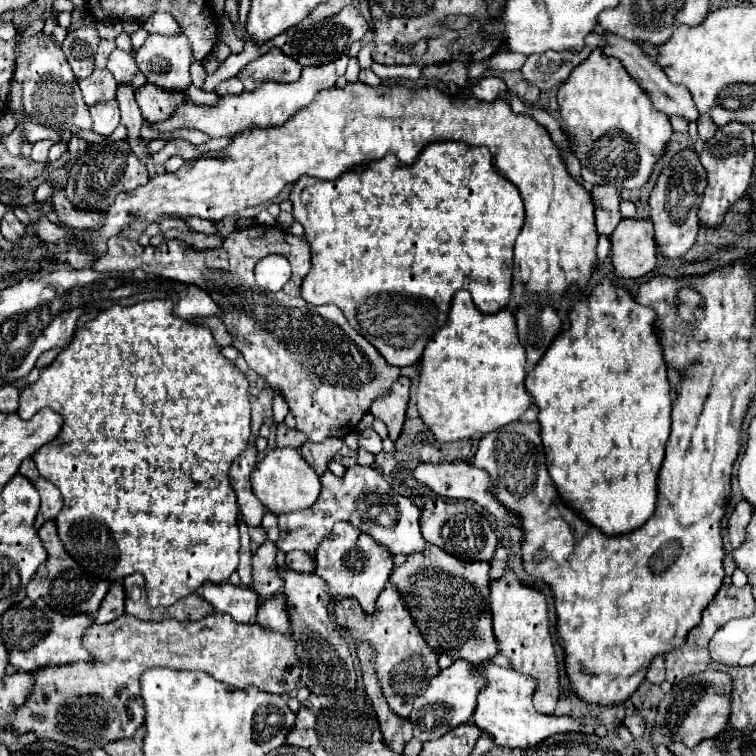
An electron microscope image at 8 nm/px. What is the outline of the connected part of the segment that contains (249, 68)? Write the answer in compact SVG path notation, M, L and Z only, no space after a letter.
M272 47L268 53L242 67L238 79L242 81L246 91L254 91L264 81L278 81L278 83L298 81L300 71L302 67L292 57L286 57L280 49Z

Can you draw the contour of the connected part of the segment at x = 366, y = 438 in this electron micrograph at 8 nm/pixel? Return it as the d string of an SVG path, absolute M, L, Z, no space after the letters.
M374 429L362 431L362 435L360 435L360 447L368 449L370 453L376 455L376 453L382 451L382 439L380 439L380 435Z

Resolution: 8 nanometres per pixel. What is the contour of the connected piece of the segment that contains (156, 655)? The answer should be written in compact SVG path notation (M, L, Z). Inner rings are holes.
M212 613L200 621L140 621L130 615L122 615L106 625L92 625L84 637L84 645L94 657L92 663L72 663L62 667L46 667L36 675L34 691L28 697L26 705L18 709L12 719L12 731L28 733L34 731L40 739L50 739L68 747L78 749L80 753L90 753L94 747L104 747L110 741L130 739L136 729L144 723L144 705L140 697L140 675L150 667L168 667L168 669L190 669L204 671L218 681L230 683L234 687L254 685L266 693L288 695L298 689L300 681L300 661L294 653L294 637L284 633L274 633L262 629L258 623L236 623L226 613Z

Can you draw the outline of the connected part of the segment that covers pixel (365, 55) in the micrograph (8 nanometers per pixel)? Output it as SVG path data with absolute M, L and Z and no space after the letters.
M368 41L368 43L362 47L362 51L358 53L358 63L360 63L362 69L368 69L368 67L374 63L374 59L372 59L372 49L374 49L374 41Z

